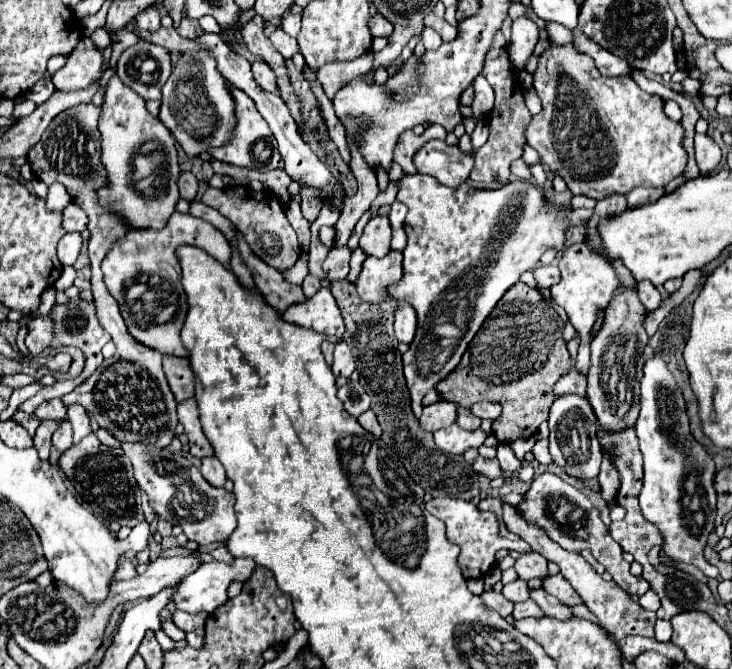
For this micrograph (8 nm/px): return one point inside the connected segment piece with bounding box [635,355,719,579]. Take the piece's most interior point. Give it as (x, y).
(677, 496)

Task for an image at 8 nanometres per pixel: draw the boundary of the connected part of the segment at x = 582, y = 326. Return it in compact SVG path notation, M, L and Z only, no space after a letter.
M585 241L573 243L571 247L565 247L561 261L559 261L559 269L561 269L561 281L557 285L549 287L551 293L551 301L557 303L559 307L565 309L571 325L577 329L577 333L581 333L581 347L579 347L579 355L577 355L577 369L581 373L587 373L589 369L589 333L593 327L593 321L597 317L599 309L605 309L605 305L609 303L613 291L619 287L619 281L615 277L615 271L611 267L609 261L603 261L601 255L593 253L589 249L589 245L585 245Z

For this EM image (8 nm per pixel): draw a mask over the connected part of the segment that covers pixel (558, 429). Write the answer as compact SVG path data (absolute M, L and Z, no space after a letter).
M575 393L557 397L549 413L549 431L551 457L567 475L579 479L591 479L599 475L603 453L601 443L597 441L597 417L593 413L593 407L589 407L587 397L577 397Z

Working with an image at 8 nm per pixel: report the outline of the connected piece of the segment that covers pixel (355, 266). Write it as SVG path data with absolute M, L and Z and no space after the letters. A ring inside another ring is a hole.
M357 247L357 249L353 251L353 255L351 255L351 271L349 271L349 277L347 277L351 283L353 283L353 279L357 277L363 261L365 261L365 253L363 253L361 247Z

